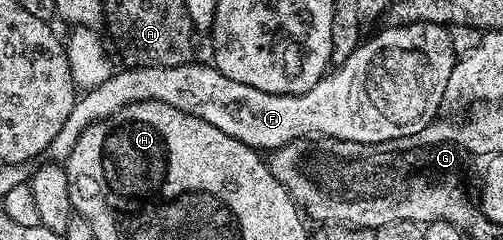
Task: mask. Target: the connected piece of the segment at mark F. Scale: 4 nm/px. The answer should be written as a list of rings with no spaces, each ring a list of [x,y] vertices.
[[[411,23],[401,27],[385,26],[383,30],[373,39],[365,38],[360,47],[354,49],[350,57],[346,57],[344,63],[329,70],[318,81],[318,85],[314,85],[314,89],[301,95],[266,93],[262,89],[254,89],[254,85],[232,81],[214,65],[202,65],[199,61],[180,66],[144,66],[117,70],[102,84],[89,88],[83,94],[84,97],[79,96],[75,100],[66,122],[62,124],[58,135],[50,141],[45,158],[51,164],[67,164],[70,154],[90,124],[111,118],[113,113],[128,104],[145,103],[147,100],[162,101],[180,112],[190,113],[260,153],[270,153],[277,147],[285,147],[295,139],[311,139],[322,135],[359,143],[381,143],[398,137],[410,137],[410,133],[426,129],[426,125],[430,125],[441,114],[440,107],[444,103],[446,85],[458,57],[454,53],[447,26],[438,23]]]

